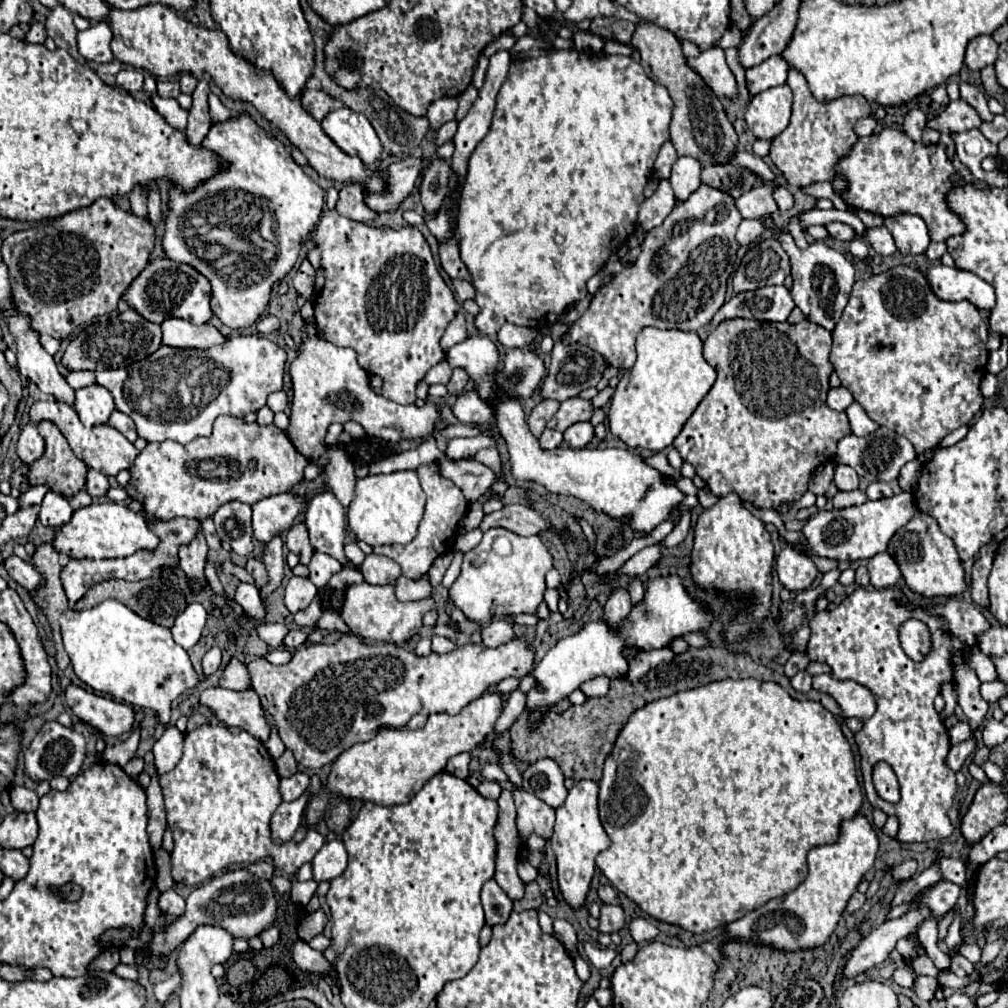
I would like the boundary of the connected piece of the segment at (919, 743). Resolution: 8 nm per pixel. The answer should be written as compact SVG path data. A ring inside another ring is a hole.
M859 587L835 609L815 613L809 621L811 639L807 645L807 655L813 661L827 663L833 669L831 675L835 679L853 679L869 687L875 695L875 715L865 719L863 729L855 733L867 799L875 809L899 819L899 841L925 843L945 839L953 833L947 811L951 809L957 789L955 773L945 765L951 741L939 713L933 707L933 701L943 683L953 683L951 649L955 647L963 653L965 645L975 645L975 635L987 631L989 623L975 605L959 599L949 599L947 603L929 609L917 607L915 611L907 611L895 603L897 597L903 597L903 593L897 589L877 591ZM935 613L941 613L945 619L937 619ZM911 617L925 621L931 633L931 649L919 663L909 659L899 643L899 627ZM945 629L949 629L955 637L945 633ZM879 761L891 765L899 779L901 801L897 805L887 803L875 793L871 769Z

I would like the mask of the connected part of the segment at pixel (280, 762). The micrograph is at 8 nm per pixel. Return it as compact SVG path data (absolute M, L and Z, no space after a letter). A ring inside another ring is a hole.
M285 751L279 759L275 759L275 771L279 771L279 777L291 777L297 773L297 763L291 751Z

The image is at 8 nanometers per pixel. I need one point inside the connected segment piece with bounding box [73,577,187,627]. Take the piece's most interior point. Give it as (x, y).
(133, 595)

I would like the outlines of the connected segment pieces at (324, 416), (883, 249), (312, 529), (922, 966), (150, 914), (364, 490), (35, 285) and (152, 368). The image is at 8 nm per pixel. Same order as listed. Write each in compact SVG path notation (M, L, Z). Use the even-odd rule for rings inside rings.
M317 335L303 343L289 373L293 377L293 407L289 417L291 425L285 433L295 449L311 461L323 455L325 433L331 423L345 425L347 421L357 421L367 435L387 441L411 441L429 439L441 421L441 409L435 403L427 401L423 407L399 405L373 391L367 383L367 371L357 363L357 353L353 349L339 349Z
M879 225L879 227L869 227L865 231L865 239L869 241L869 245L879 253L879 255L893 255L897 251L895 247L895 241L889 233L889 229L885 225Z
M331 491L315 495L305 513L305 523L309 529L309 539L315 551L327 553L341 561L343 567L349 569L359 569L351 565L345 557L343 551L343 541L345 541L345 509L343 505L331 495Z
M919 947L917 949L917 955L913 957L913 959L909 959L909 963L911 963L911 967L913 967L913 971L917 973L917 975L939 975L939 969L933 965L933 961L927 957L927 953L925 953L925 949L923 947Z
M155 886L147 897L147 904L145 910L145 922L149 925L150 929L158 929L156 924L156 919L159 915L159 910L157 907L157 900L160 895L160 891Z
M395 471L387 475L367 475L355 485L355 499L347 509L347 521L359 541L367 545L409 543L417 535L417 525L423 517L425 493L415 471Z
M97 199L93 205L71 211L27 231L9 235L3 245L3 261L9 267L11 289L17 309L29 313L33 327L55 339L67 339L81 323L117 309L121 293L147 267L155 245L155 229L149 219L139 219L123 211L113 199Z
M233 335L225 345L211 349L175 349L161 345L145 361L137 361L127 369L107 369L97 371L97 383L109 389L115 399L115 407L129 415L137 425L137 435L145 441L165 441L173 439L177 443L189 443L195 437L209 437L213 421L219 415L245 417L251 411L259 411L269 393L283 387L287 353L273 341L255 335Z

